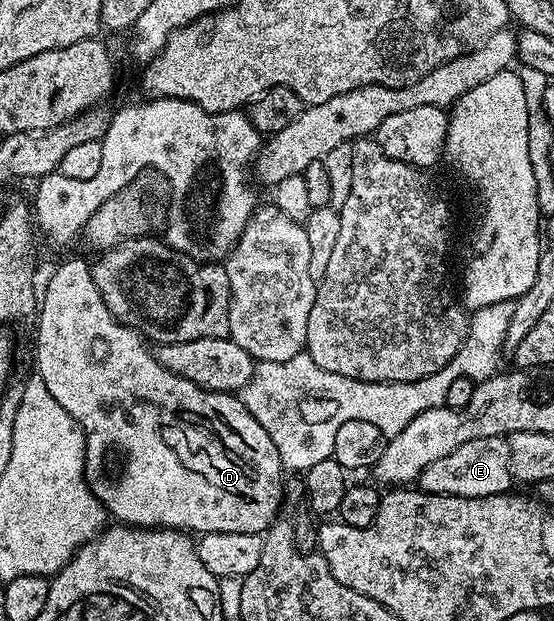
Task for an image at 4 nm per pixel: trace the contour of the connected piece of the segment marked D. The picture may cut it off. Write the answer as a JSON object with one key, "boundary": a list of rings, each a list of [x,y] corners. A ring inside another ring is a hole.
{"boundary":[[[71,257],[68,261],[63,261],[51,273],[51,278],[47,281],[47,286],[42,286],[41,289],[41,304],[37,309],[37,322],[39,326],[35,329],[35,365],[37,368],[37,375],[45,383],[45,387],[49,387],[49,395],[53,395],[53,399],[57,399],[57,403],[61,403],[61,407],[65,407],[65,411],[69,411],[69,415],[73,415],[73,419],[77,419],[77,423],[81,427],[81,431],[85,435],[85,471],[84,477],[89,479],[91,492],[94,493],[95,498],[102,503],[104,509],[116,522],[125,525],[134,525],[137,529],[182,529],[190,531],[195,535],[202,535],[205,533],[266,533],[270,525],[275,524],[279,513],[279,484],[283,481],[285,470],[279,456],[277,455],[277,447],[273,447],[273,439],[269,439],[269,431],[265,431],[265,427],[261,427],[261,423],[257,423],[257,419],[253,419],[253,415],[249,415],[249,411],[243,405],[242,400],[234,393],[215,393],[211,389],[200,389],[197,383],[189,383],[189,379],[181,379],[181,375],[173,375],[173,371],[169,371],[161,365],[155,358],[154,352],[149,348],[148,342],[145,340],[142,333],[138,333],[136,329],[130,329],[128,325],[123,325],[114,315],[109,311],[109,307],[105,307],[105,303],[101,299],[101,291],[97,291],[95,281],[91,278],[91,265],[88,262],[83,262],[79,257]]]}

